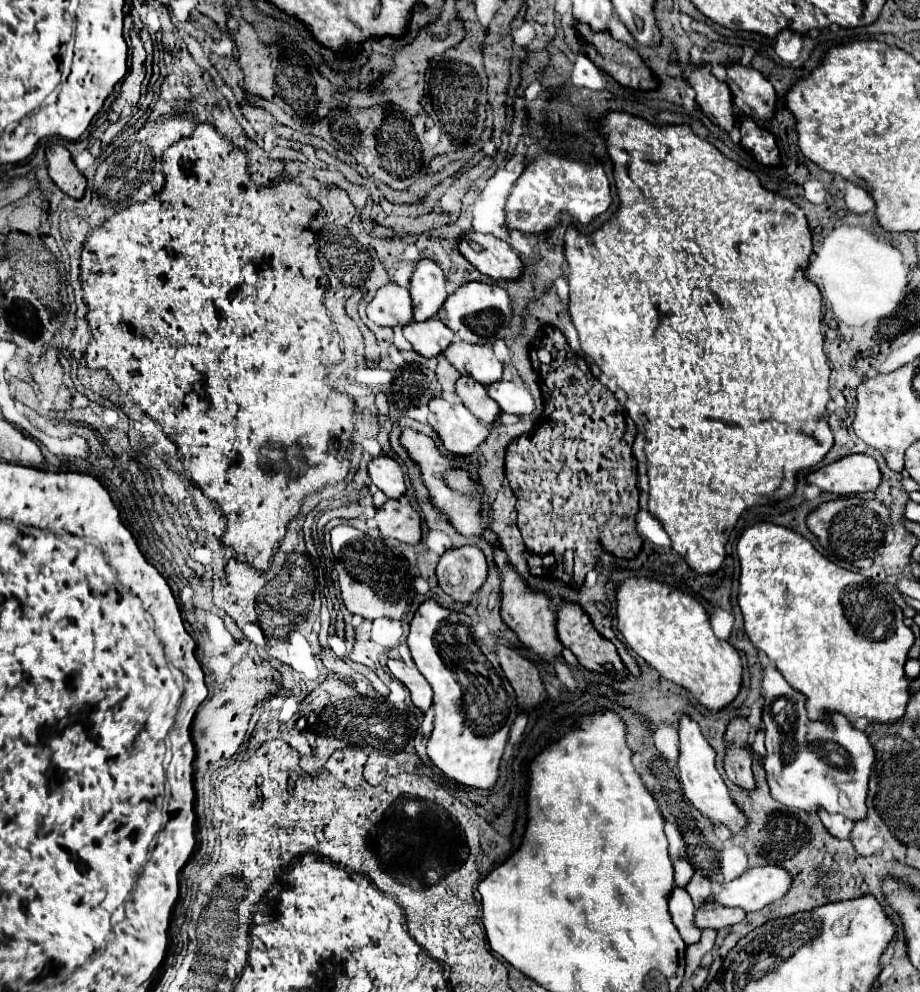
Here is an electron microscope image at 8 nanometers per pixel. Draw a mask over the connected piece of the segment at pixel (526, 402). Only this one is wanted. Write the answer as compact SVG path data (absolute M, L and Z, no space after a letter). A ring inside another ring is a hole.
M498 381L498 383L490 383L490 387L486 387L486 391L504 413L530 415L534 411L534 399L522 383Z

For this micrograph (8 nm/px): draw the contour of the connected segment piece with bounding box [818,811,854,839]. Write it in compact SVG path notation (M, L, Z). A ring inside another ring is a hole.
M818 811L818 817L820 817L820 821L824 823L824 827L826 827L834 837L838 837L838 839L848 839L848 835L850 835L850 831L852 831L852 827L854 827L854 823L850 823L846 817L842 817L842 815L838 815L838 813L830 815L830 813L826 813L826 811Z

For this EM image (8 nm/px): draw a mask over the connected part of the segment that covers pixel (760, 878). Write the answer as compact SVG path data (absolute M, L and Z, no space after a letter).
M782 867L748 869L734 881L724 883L724 889L714 897L714 903L722 903L724 907L740 907L744 911L758 911L758 909L766 907L768 903L780 899L790 889L790 883L792 883L792 877Z

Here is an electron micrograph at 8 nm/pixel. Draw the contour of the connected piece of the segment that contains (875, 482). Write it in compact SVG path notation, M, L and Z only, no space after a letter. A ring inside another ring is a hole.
M846 455L806 475L810 485L834 495L848 495L858 491L874 491L880 485L878 463L868 455Z

